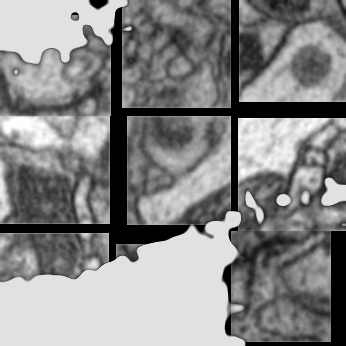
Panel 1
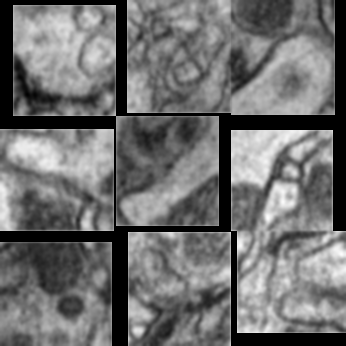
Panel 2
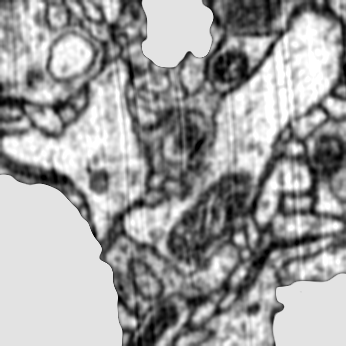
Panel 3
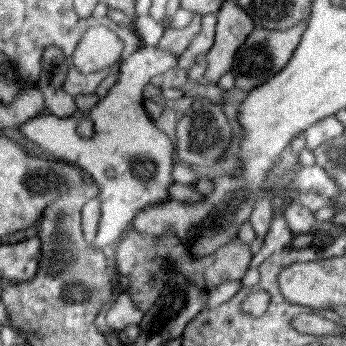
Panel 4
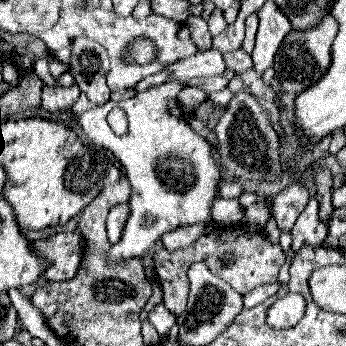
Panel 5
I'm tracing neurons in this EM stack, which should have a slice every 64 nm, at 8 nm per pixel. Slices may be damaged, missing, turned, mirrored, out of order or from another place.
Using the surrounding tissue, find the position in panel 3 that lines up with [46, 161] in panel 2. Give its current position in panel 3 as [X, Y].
[36, 159]

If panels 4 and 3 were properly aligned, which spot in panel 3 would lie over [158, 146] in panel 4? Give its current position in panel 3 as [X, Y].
[145, 152]

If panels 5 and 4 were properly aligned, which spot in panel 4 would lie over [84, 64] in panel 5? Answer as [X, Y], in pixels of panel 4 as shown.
[47, 69]

